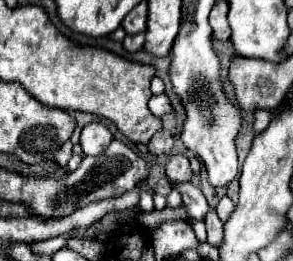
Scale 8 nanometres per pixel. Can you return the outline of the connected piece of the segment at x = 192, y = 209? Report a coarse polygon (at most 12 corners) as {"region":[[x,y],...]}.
{"region":[[190,182],[172,184],[182,194],[188,216],[204,220],[208,206],[202,190]]}

